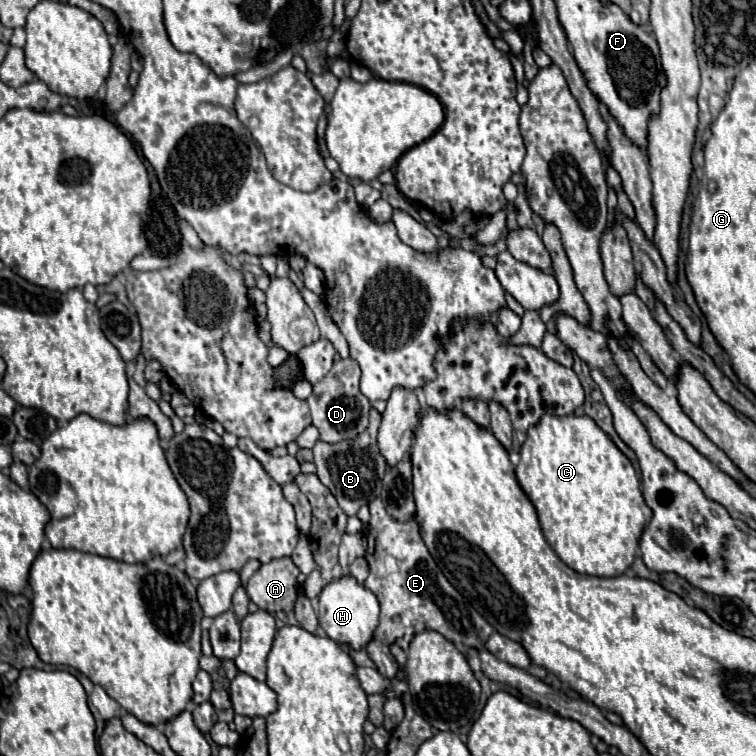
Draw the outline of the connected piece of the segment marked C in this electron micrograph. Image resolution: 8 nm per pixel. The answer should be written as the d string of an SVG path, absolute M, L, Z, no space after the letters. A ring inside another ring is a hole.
M544 414L528 428L516 478L538 510L548 544L564 564L588 576L620 576L632 566L652 510L644 502L632 462L590 416Z

